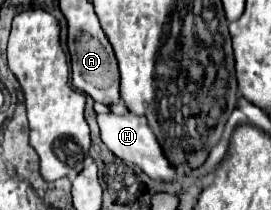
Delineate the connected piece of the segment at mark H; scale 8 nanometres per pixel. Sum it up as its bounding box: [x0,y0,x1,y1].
[97,112,175,180]

